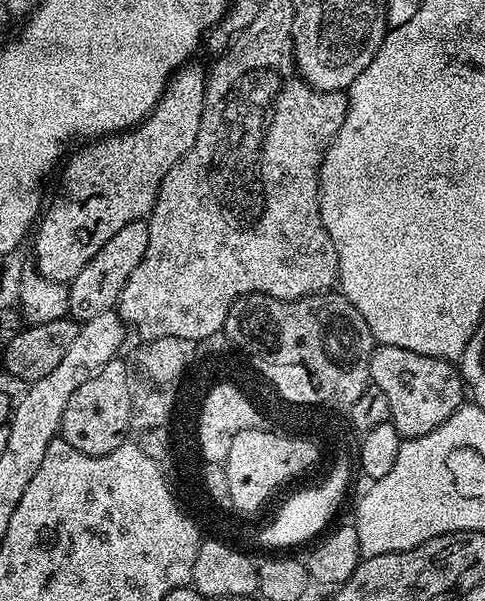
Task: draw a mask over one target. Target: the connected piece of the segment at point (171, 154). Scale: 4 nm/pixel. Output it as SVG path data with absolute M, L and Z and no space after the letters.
M188 63L175 72L175 76L168 81L163 89L159 101L153 107L153 111L142 123L133 129L124 129L123 132L108 135L94 143L87 143L84 149L79 149L71 158L66 158L61 172L58 174L59 186L55 194L50 194L45 208L34 230L35 237L35 265L34 268L45 279L70 283L79 274L81 267L125 227L125 223L142 221L150 214L155 206L157 191L169 175L169 171L193 147L193 139L197 139L197 127L201 127L201 111L203 100L207 90L205 69L196 63Z

